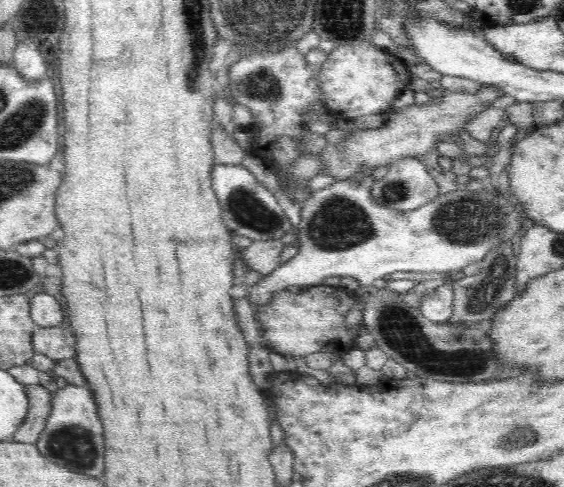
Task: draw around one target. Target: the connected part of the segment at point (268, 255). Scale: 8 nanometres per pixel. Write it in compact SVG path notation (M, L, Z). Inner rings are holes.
M266 240L266 242L253 242L241 251L243 260L247 266L260 272L260 274L270 274L274 272L282 263L278 260L278 253L283 249L280 240Z

